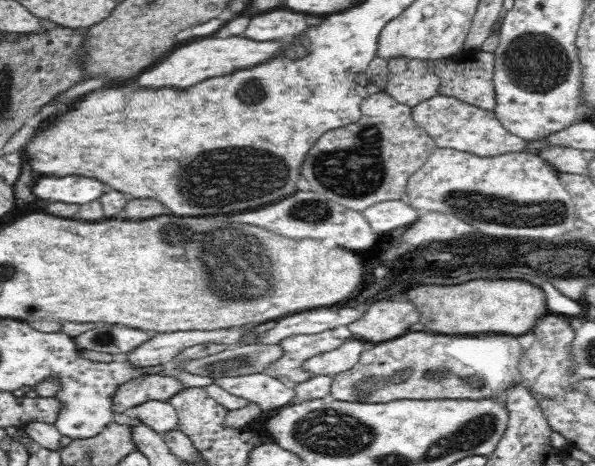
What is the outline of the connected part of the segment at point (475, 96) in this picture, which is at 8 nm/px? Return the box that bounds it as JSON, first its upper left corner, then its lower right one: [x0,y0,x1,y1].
[429,49,496,111]

